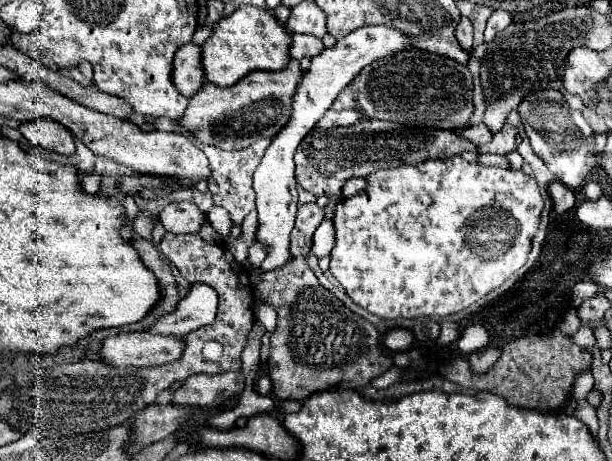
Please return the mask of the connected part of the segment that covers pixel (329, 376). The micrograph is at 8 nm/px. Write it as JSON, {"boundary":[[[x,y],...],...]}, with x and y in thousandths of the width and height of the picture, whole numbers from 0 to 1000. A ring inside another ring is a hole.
{"boundary":[[[515,440],[492,445],[482,497],[475,501],[479,566],[459,584],[430,588],[413,623],[413,640],[453,675],[453,709],[443,722],[440,753],[440,818],[456,866],[495,870],[518,848],[544,839],[583,844],[639,792],[636,779],[619,779],[619,718],[613,705],[567,670],[518,610],[502,575],[511,505],[528,475],[531,462]]]}

